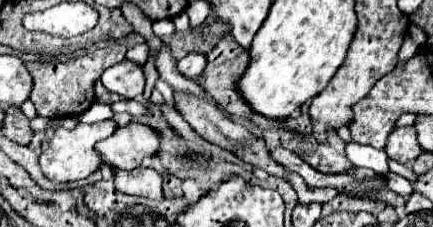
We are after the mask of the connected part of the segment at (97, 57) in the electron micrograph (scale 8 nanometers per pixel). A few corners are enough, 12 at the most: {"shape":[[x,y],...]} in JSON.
{"shape":[[123,45],[65,63],[27,63],[37,113],[81,115]]}

